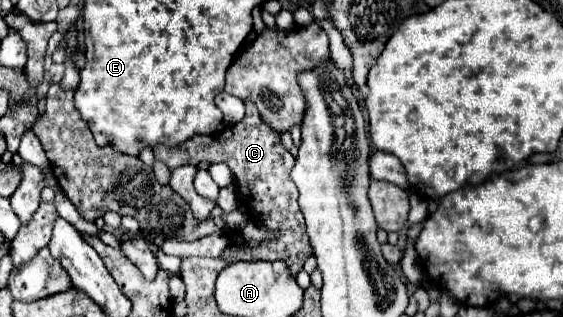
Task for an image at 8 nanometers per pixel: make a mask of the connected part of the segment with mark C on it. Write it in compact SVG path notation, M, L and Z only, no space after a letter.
M245 99L245 107L247 107L245 119L241 119L235 125L227 125L221 133L195 135L195 137L187 139L185 143L179 143L177 147L157 145L153 149L153 153L155 153L155 159L163 161L169 169L175 169L181 165L197 167L201 161L227 163L231 167L231 171L235 173L235 185L239 191L241 205L253 215L255 221L263 223L271 231L279 231L279 237L267 239L259 247L247 247L247 249L229 247L223 253L223 257L229 263L239 261L239 259L247 259L247 261L283 259L289 265L291 275L297 275L303 269L305 259L311 255L311 247L309 247L309 239L305 233L305 219L297 205L297 187L289 179L289 171L291 171L295 159L281 145L281 137L277 137L277 133L263 123L257 107L249 99Z

